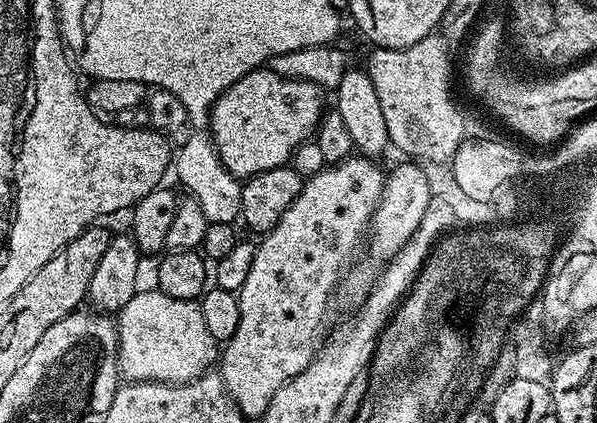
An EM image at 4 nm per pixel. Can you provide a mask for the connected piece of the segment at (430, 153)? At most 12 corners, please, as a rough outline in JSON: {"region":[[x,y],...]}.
{"region":[[434,34],[372,49],[390,145],[447,165],[466,139]]}

